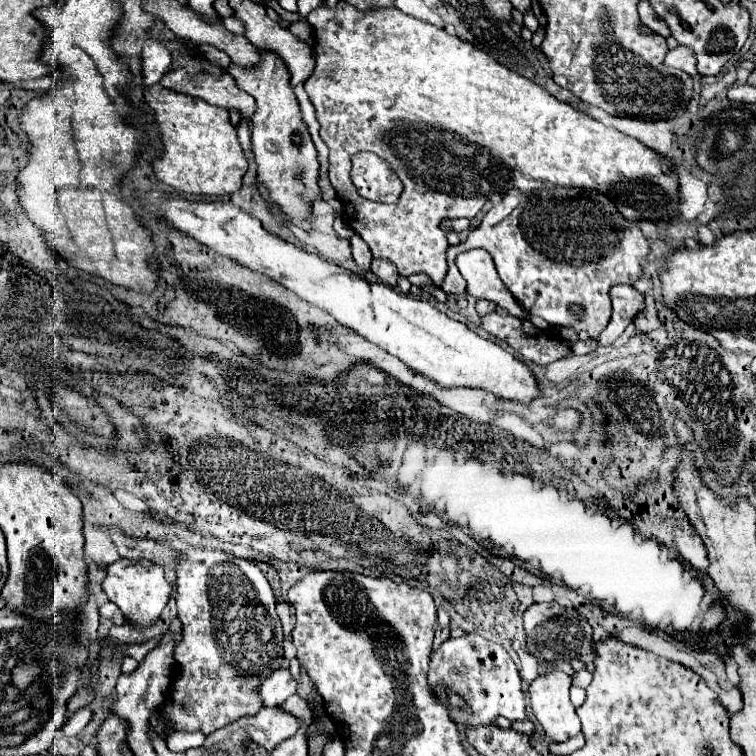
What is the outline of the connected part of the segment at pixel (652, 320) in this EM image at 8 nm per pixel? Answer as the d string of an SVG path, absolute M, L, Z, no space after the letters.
M645 293L645 303L647 303L647 309L643 313L639 313L635 317L635 327L643 333L651 333L653 329L657 329L661 325L659 317L657 317L657 307L655 307L655 301L653 301L653 295L651 293Z

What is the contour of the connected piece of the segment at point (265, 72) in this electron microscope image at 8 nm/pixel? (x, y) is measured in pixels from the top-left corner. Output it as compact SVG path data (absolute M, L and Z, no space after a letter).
M261 53L263 61L253 69L229 65L229 73L237 85L255 97L257 107L251 117L251 149L257 165L257 183L267 187L269 203L277 207L277 217L309 219L315 201L321 199L317 149L311 141L307 125L301 119L297 97L289 85L289 73L283 61L273 53Z

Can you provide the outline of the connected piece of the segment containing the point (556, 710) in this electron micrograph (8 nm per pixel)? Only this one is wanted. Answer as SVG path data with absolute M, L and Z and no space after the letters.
M553 671L529 685L529 703L535 719L551 741L567 741L581 731L579 717L569 701L571 677Z

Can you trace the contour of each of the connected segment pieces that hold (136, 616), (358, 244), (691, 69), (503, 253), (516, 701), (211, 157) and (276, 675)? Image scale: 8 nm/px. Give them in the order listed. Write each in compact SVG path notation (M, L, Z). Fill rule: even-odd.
M119 559L107 567L107 577L103 579L103 591L107 593L109 601L119 605L125 617L141 627L147 627L159 619L163 607L169 601L171 589L173 587L165 579L163 567L147 559Z
M353 233L353 235L351 235L351 247L353 247L353 259L355 259L355 263L357 263L361 269L369 271L369 263L371 263L371 259L373 259L373 255L369 253L369 249L367 249L363 237L357 235L357 233Z
M677 45L675 49L671 49L667 55L665 55L665 63L671 65L671 67L677 67L689 75L697 75L697 59L693 55L693 49L687 49L685 45Z
M517 189L507 191L505 197L489 209L481 225L469 231L465 241L461 241L457 247L449 247L449 273L441 285L447 295L461 295L465 291L465 279L461 277L455 259L459 253L471 251L475 247L483 247L491 253L501 281L529 315L537 315L553 327L569 327L575 333L587 331L593 339L609 323L611 287L633 285L635 281L639 281L643 273L643 263L649 255L649 241L645 239L637 223L625 221L625 217L617 213L613 201L609 201L601 193L591 193L591 189L543 189L533 193L521 193ZM573 303L577 303L583 313L573 313Z
M463 633L459 639L451 637L437 651L431 653L429 687L435 701L447 707L451 721L457 725L489 725L495 721L497 715L503 715L509 721L527 717L525 695L521 691L517 665L501 643L489 641L477 633ZM447 689L451 693L457 693L465 701L467 711L457 709L449 703Z
M161 83L145 89L145 103L155 113L165 147L163 157L153 163L159 181L179 193L203 197L223 197L241 189L249 161L241 149L227 109L209 105L197 97L173 93Z
M277 669L269 677L265 677L257 685L257 695L263 701L263 707L279 707L287 697L295 693L295 679L291 677L289 669Z

